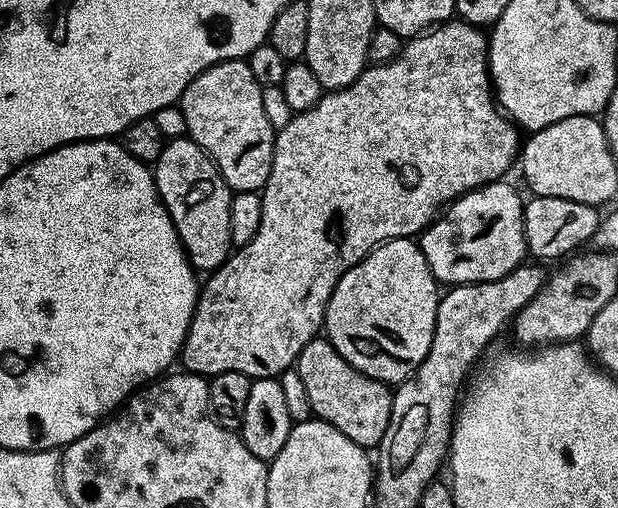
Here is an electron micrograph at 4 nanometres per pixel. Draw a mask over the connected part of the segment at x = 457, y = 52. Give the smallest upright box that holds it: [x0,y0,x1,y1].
[179,18,519,378]

